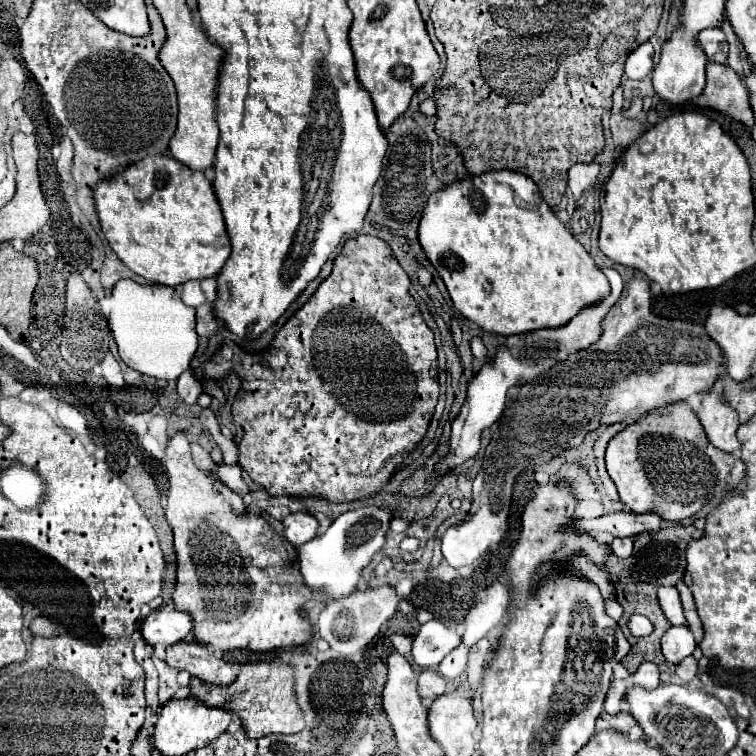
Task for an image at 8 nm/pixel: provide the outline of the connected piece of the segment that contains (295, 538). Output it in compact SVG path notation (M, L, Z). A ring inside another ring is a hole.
M297 512L297 514L289 514L283 520L283 528L285 528L285 538L293 544L293 546L301 546L305 542L309 542L315 534L317 534L317 520L307 514L307 512Z

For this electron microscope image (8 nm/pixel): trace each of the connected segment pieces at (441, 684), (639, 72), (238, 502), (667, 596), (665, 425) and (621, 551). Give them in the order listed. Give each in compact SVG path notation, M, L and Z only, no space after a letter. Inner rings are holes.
M423 670L419 674L419 684L417 684L419 696L423 700L423 706L429 708L433 704L433 700L437 700L441 694L445 694L447 690L447 680L433 670Z
M645 42L627 56L625 74L631 80L643 80L645 76L651 74L651 70L653 70L653 46L651 42Z
M213 480L213 486L215 488L219 488L221 490L221 494L229 500L229 504L231 504L231 508L237 512L237 514L241 514L243 510L245 510L245 504L243 504L243 498L239 496L239 494L235 494L235 492L231 492L227 486L223 486L219 480Z
M667 586L659 588L657 590L657 598L659 598L663 614L667 616L667 620L671 624L675 624L675 626L687 624L685 614L683 614L683 606L681 606L681 598L679 598L679 592L677 592L675 586L671 586L671 588L667 588Z
M675 402L665 408L653 410L647 414L647 418L621 430L617 436L611 438L605 460L607 460L607 472L615 482L619 490L619 498L627 506L627 510L637 514L653 512L659 514L663 522L677 522L677 524L697 514L715 496L735 490L739 482L745 480L747 474L745 462L739 460L739 456L717 450L713 444L709 444L709 438L705 436L699 418L695 416L695 412L687 402Z
M615 538L611 544L611 550L619 558L629 558L633 552L633 540L631 538Z

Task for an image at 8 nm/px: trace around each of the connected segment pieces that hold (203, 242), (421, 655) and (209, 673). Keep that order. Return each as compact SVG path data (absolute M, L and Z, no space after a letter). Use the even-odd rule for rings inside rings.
M169 156L143 158L115 178L101 180L101 184L95 188L95 204L103 234L107 236L113 252L125 266L149 282L179 286L189 280L217 276L231 254L231 242L223 222L223 212L213 192L213 184L203 172L195 172Z
M429 620L413 638L413 658L421 668L437 668L439 662L461 644L461 634L441 620Z
M177 642L167 648L165 662L175 670L187 670L189 674L201 678L209 684L231 684L239 670L235 664L225 662L223 658L217 658L213 652L209 652L207 646L199 642Z

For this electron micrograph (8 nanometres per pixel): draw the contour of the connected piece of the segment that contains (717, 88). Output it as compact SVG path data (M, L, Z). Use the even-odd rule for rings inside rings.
M707 62L707 86L703 94L693 98L701 108L713 108L729 114L733 120L743 122L747 128L753 126L753 110L749 104L749 92L735 74L733 68L719 62Z

